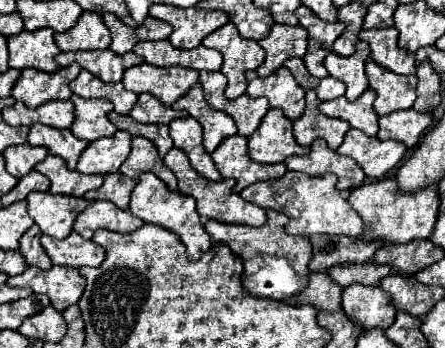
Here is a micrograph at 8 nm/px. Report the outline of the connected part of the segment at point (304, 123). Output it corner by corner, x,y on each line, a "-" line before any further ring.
307,91
305,95
307,99
307,107
303,117
299,117
293,123
293,135
297,139
299,145
311,145
315,139
325,139
327,145
331,149
337,149
343,143
345,133
351,129
347,121
343,119
335,119
335,117
327,117
319,111
319,99
315,95
315,91

